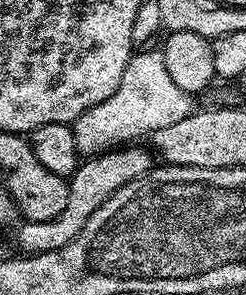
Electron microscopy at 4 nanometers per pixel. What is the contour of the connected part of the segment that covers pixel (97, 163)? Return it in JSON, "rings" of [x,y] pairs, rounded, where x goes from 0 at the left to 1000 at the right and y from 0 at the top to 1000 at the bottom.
{"rings":[[[492,508],[415,512],[398,529],[358,529],[333,546],[280,600],[272,641],[280,644],[276,685],[264,712],[232,725],[224,746],[199,753],[93,753],[77,773],[77,844],[93,861],[146,861],[199,854],[297,820],[313,793],[329,793],[329,766],[378,739],[378,725],[492,631],[524,631],[557,603],[573,603],[593,583],[610,583],[622,546],[581,515],[476,515]]]}

